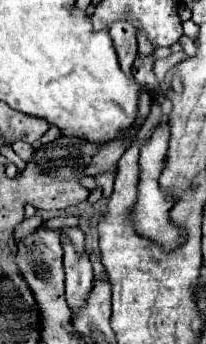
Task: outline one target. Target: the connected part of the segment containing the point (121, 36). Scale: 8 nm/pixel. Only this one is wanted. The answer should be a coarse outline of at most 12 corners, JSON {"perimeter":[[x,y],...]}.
{"perimeter":[[113,23],[113,39],[123,73],[133,77],[137,39],[129,23]]}

